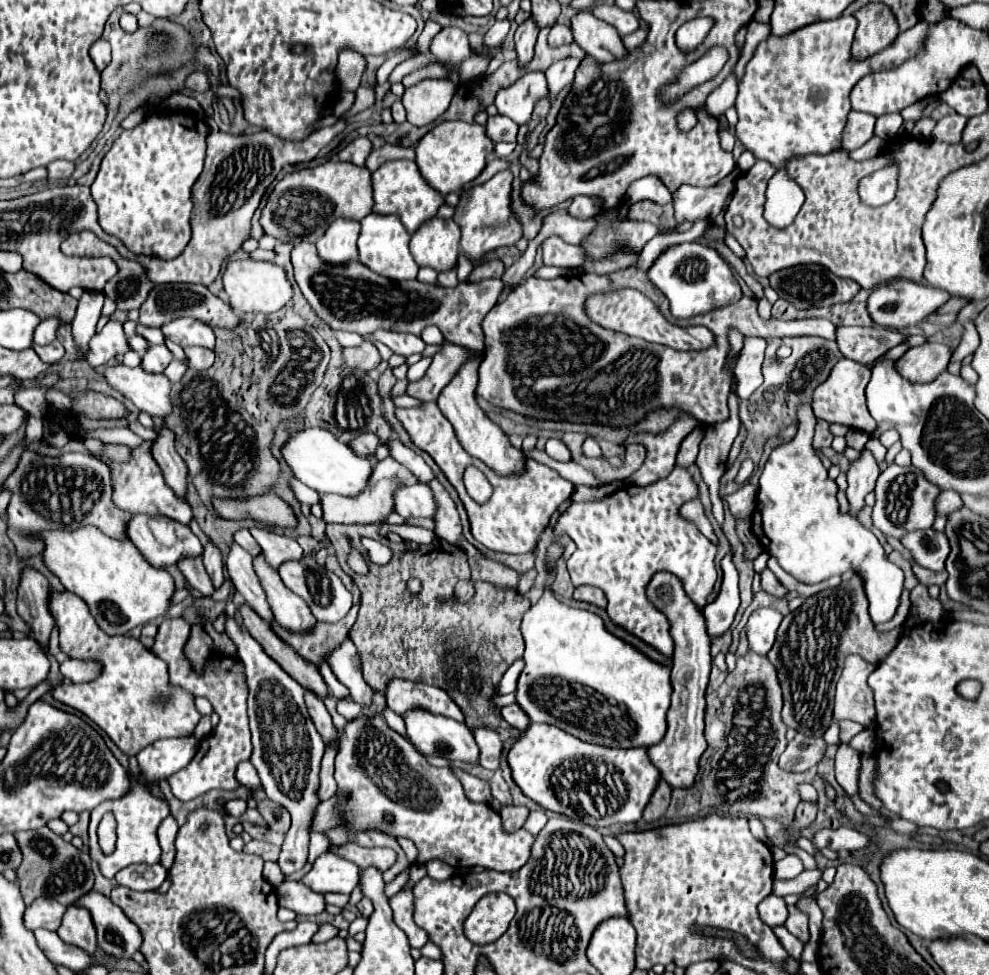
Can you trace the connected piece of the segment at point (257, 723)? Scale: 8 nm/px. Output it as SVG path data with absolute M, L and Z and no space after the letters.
M226 618L226 632L238 646L238 658L246 666L246 678L250 688L248 718L250 718L252 746L254 746L250 762L258 770L266 796L272 798L274 802L280 802L292 818L292 826L288 830L288 842L282 846L278 860L282 872L292 874L304 868L308 858L312 822L316 808L320 804L318 774L320 774L320 760L324 756L324 742L318 736L318 730L308 714L304 702L306 690L296 680L292 680L282 670L282 666L270 660L270 656L262 650L262 646L246 630L240 630L236 626L234 618Z

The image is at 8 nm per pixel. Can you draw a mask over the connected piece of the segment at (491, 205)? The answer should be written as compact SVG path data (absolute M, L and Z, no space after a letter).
M502 170L488 182L480 186L472 186L470 190L462 192L460 202L454 208L452 220L462 230L460 246L462 246L462 254L468 260L476 262L500 246L514 246L522 238L522 224L512 214L510 192L512 192L512 172L510 170Z

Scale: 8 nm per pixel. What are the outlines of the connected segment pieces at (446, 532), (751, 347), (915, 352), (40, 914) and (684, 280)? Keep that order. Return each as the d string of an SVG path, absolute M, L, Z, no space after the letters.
M436 478L428 486L434 488L434 498L438 500L436 534L448 540L450 544L460 544L460 540L464 540L464 534L462 534L462 524L460 524L460 516L456 512L454 500L450 498L450 494L444 490L444 486Z
M744 338L740 362L734 368L738 378L738 396L750 398L750 394L762 384L762 360L764 360L766 340L764 338Z
M926 342L922 346L910 348L904 356L896 360L896 370L910 382L922 384L932 382L940 372L946 370L952 350L944 344Z
M36 898L30 906L26 906L24 912L24 926L28 930L36 928L48 928L48 930L58 930L58 924L62 920L62 912L66 908L58 904L56 900L46 900L46 898Z
M682 242L666 248L648 270L648 278L670 300L670 312L680 320L708 314L742 298L738 278L732 274L730 266L714 248L698 242Z

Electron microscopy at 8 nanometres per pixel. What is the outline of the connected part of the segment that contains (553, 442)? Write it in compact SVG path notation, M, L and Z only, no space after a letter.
M551 438L545 445L546 453L554 460L560 460L560 462L570 462L571 452L560 442L557 438Z

